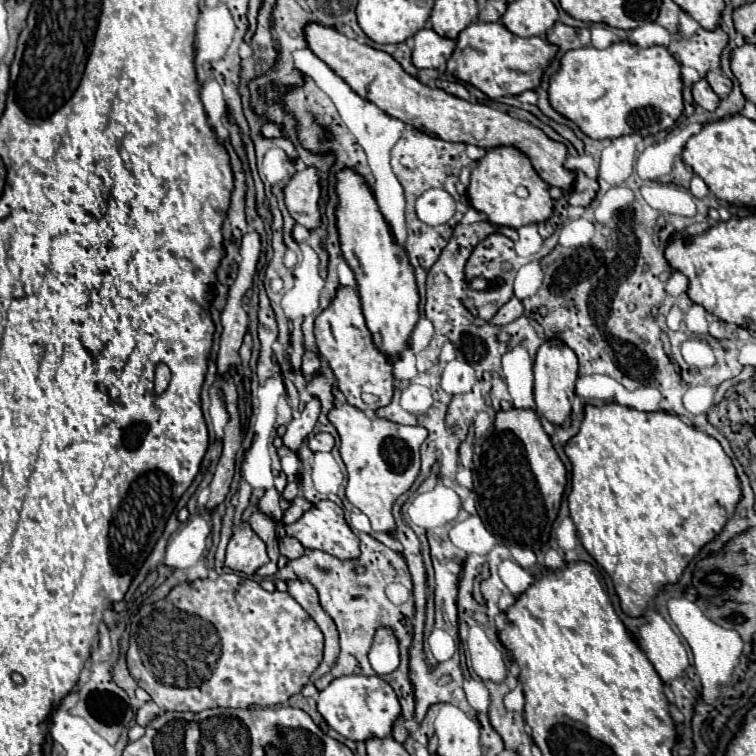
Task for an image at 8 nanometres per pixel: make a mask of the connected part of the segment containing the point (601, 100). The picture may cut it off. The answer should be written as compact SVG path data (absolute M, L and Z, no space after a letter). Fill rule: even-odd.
M616 42L608 48L568 50L560 70L550 78L550 104L570 118L590 138L618 138L626 134L650 136L674 126L684 112L680 62L666 46L640 48L630 42Z

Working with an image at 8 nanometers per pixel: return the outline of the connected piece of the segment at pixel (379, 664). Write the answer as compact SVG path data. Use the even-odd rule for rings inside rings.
M382 626L376 630L372 648L368 652L368 660L378 676L390 674L398 668L400 652L398 652L398 640L396 640L392 628Z

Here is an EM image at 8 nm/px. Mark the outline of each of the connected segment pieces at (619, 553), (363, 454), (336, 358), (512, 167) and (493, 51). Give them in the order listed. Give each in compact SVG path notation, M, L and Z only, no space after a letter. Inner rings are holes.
M616 402L604 404L602 408L586 406L580 432L574 438L570 438L570 442L566 444L566 456L572 462L572 492L568 496L568 506L570 506L570 518L578 530L578 538L580 538L582 546L586 548L586 552L598 562L598 566L602 566L608 572L608 576L614 582L614 590L620 598L622 610L632 618L644 616L644 612L648 610L652 600L658 596L658 592L666 584L676 584L682 578L684 568L692 562L692 558L708 542L714 540L714 536L718 536L722 532L728 518L734 516L734 510L736 510L738 502L742 500L742 488L740 488L740 480L736 476L736 468L734 468L732 460L726 456L726 452L722 450L720 442L716 438L700 432L694 426L686 426L678 416L672 416L666 412L638 412L634 408L626 408Z
M350 404L334 406L328 418L340 434L340 454L348 472L348 502L370 518L374 532L392 534L396 530L392 506L398 496L410 490L420 474L420 446L428 436L426 428L402 426L384 418L372 420L362 410Z
M340 286L336 298L332 304L316 318L316 344L322 352L322 356L328 360L330 368L334 370L338 378L340 392L348 398L350 404L358 408L382 408L388 406L394 394L394 378L392 378L392 366L378 354L378 348L374 342L370 342L370 332L366 330L366 322L362 316L360 298L352 288ZM360 394L376 394L380 400L374 406L366 406L360 398Z
M498 146L498 148L490 148L486 156L480 158L476 168L472 170L470 184L468 184L468 198L472 208L484 212L492 224L520 228L526 224L544 222L552 216L552 198L548 190L550 186L536 174L534 166L530 164L524 152L520 152L514 146ZM518 186L528 188L526 198L516 196Z
M472 22L456 40L456 52L448 60L448 72L458 80L476 86L490 98L518 96L542 82L542 76L556 52L558 46L550 44L544 36L520 38L502 22Z

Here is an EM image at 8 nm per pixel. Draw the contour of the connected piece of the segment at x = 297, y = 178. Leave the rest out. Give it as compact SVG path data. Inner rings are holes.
M306 168L302 172L296 172L284 188L284 200L292 218L310 230L322 224L320 206L318 206L320 194L322 188L318 182L316 168Z

